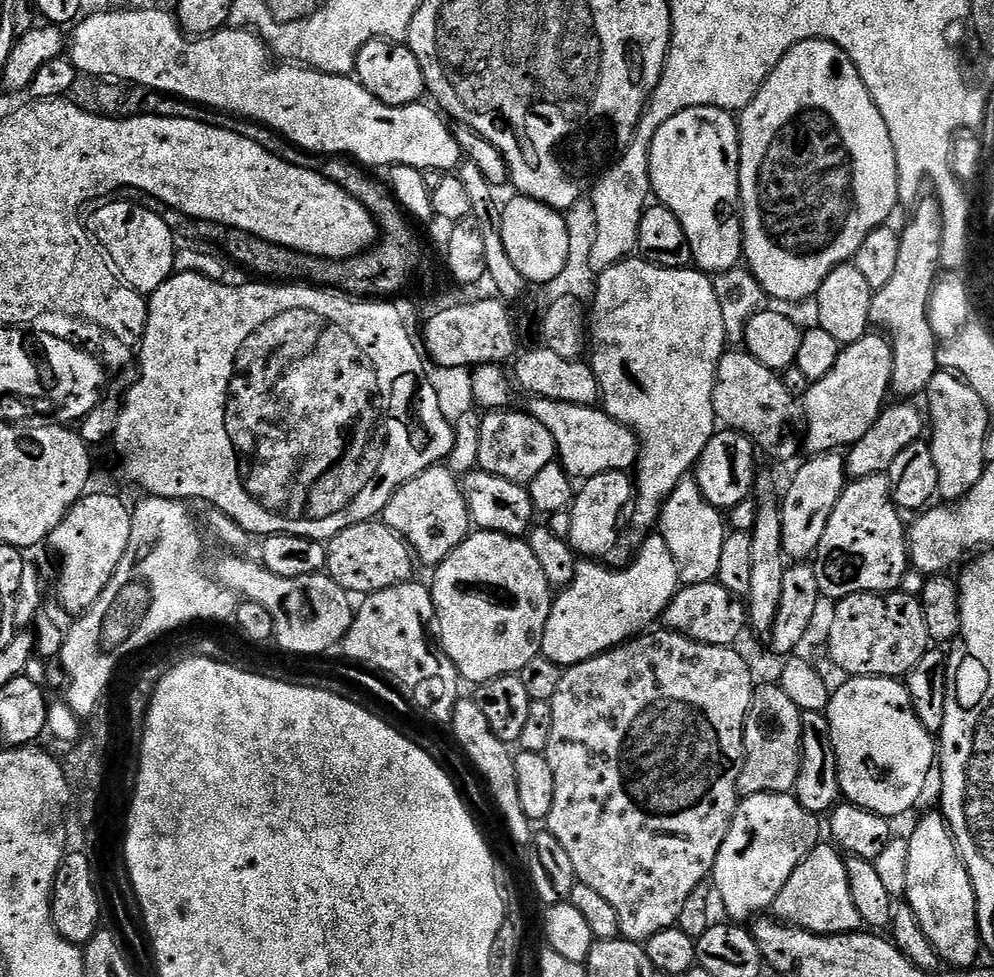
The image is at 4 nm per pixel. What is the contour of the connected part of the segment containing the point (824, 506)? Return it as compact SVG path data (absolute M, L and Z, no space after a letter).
M839 451L812 454L807 458L809 460L793 474L788 489L783 489L780 501L782 546L784 547L785 557L792 562L808 562L815 557L818 542L822 542L822 530L826 530L826 522L830 522L830 514L834 514L834 506L838 506L838 498L844 493L846 483L844 456Z

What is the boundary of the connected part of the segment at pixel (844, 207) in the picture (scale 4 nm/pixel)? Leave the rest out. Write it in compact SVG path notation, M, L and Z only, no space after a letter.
M807 40L796 44L778 62L778 66L768 80L758 90L758 94L750 102L750 106L739 113L740 129L740 219L744 221L744 255L743 263L754 278L758 280L769 298L776 300L808 300L811 301L816 291L822 286L826 274L840 264L849 263L856 251L866 242L866 234L875 228L885 227L895 210L901 203L898 194L898 162L894 158L894 142L890 142L890 130L886 130L886 122L874 106L854 62L838 46L828 40Z

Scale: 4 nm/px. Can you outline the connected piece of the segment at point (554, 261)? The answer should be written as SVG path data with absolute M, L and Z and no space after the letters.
M513 195L513 200L503 205L500 221L502 222L502 242L510 262L514 262L518 274L529 285L543 286L558 278L567 265L569 239L567 222L559 211L529 196Z

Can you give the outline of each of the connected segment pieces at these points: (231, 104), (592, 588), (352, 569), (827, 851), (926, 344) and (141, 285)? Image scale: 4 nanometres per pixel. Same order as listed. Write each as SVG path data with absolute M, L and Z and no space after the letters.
M132 8L129 12L96 12L87 16L71 29L72 36L70 32L70 59L77 73L115 78L145 90L167 92L169 96L190 100L197 106L205 104L203 107L208 110L225 114L237 112L240 116L249 116L249 121L273 128L284 139L310 153L347 154L353 161L373 169L387 170L394 164L401 164L421 170L433 168L448 174L459 169L462 163L456 133L435 107L427 108L424 102L386 106L352 76L331 76L295 62L272 65L270 49L255 31L225 26L219 32L189 38L175 15L160 8Z
M659 534L652 535L647 537L649 540L641 546L640 553L633 558L632 564L625 568L607 568L607 563L589 559L577 563L574 582L570 582L570 586L553 599L550 618L546 618L546 630L542 634L540 651L546 658L550 658L550 662L559 664L563 669L578 662L586 662L598 654L617 648L619 644L625 644L627 640L634 640L647 633L655 625L652 623L655 620L657 623L663 617L668 604L680 591L682 583L668 545Z
M379 519L367 520L342 530L327 541L328 567L326 575L349 594L371 594L395 584L406 584L413 579L414 553L397 532L390 530Z
M831 843L817 844L794 874L790 874L786 886L782 886L778 898L772 903L775 919L823 936L857 931L861 927L860 915L854 906L854 897L850 895L850 878L844 862L845 857Z
M923 197L916 205L912 212L912 217L908 220L905 228L899 229L900 241L898 242L898 263L894 269L894 275L890 277L890 282L886 286L875 289L872 293L870 302L870 321L876 324L881 333L886 337L889 344L892 345L892 382L891 391L896 392L900 398L916 398L919 394L927 393L930 378L940 368L940 354L938 351L938 341L931 329L928 321L928 303L931 300L932 288L935 286L938 277L942 272L940 255L942 254L942 210L935 197Z
M116 200L113 204L106 203L108 202L101 203L98 212L87 217L86 227L93 240L103 249L112 267L120 271L120 276L135 292L141 294L156 292L174 274L175 256L178 251L177 238L172 235L170 226L166 226L163 215L151 213L139 202L132 201L131 204L128 200Z

